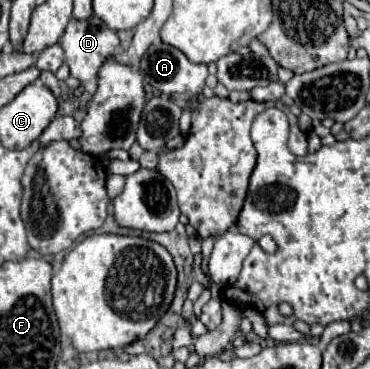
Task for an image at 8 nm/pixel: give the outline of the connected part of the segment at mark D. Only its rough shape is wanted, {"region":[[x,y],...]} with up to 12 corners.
{"region":[[72,19],[60,45],[70,75],[94,81],[120,45],[104,21]]}

